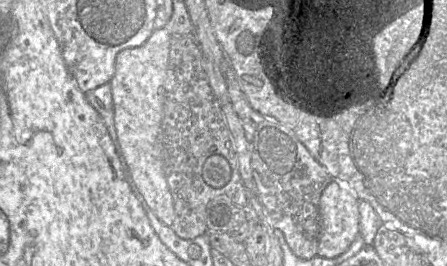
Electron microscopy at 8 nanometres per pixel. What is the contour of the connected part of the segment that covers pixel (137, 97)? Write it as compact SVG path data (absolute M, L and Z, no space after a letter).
M155 29L140 47L120 51L116 57L115 75L110 82L117 133L117 142L113 139L112 142L125 180L140 204L148 206L169 227L174 220L174 205L163 167L161 123L170 40L171 34L166 29Z

